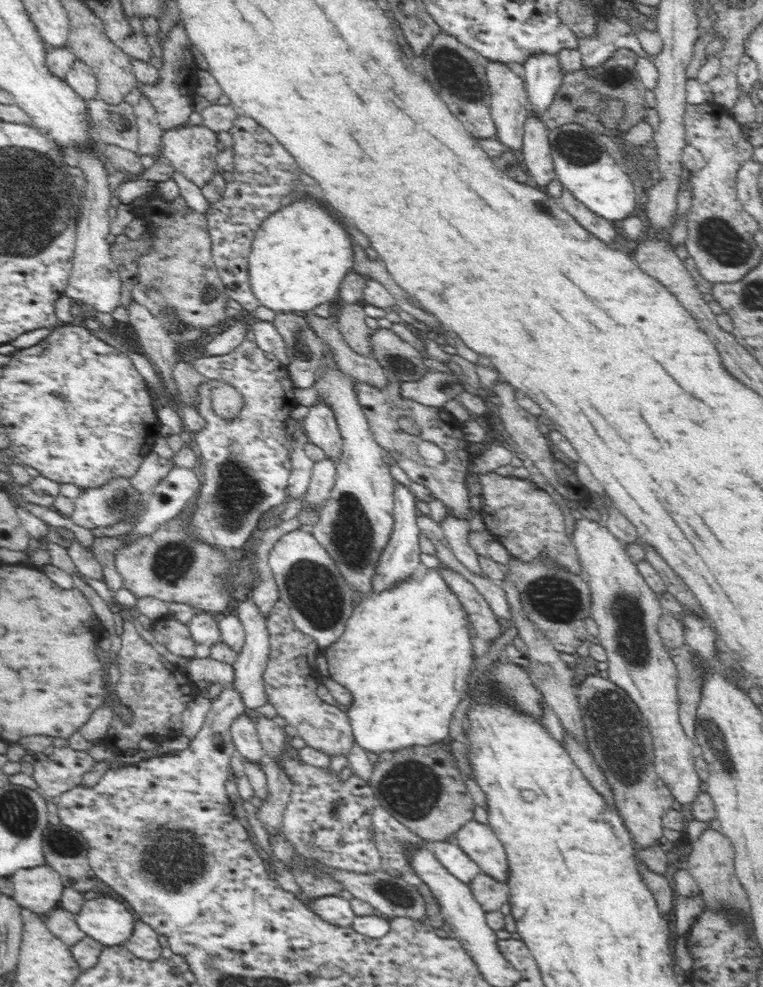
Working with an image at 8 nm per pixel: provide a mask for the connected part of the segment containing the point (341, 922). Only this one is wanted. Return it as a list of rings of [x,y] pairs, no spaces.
[[[340,895],[308,899],[308,908],[326,922],[341,927],[350,927],[354,918],[356,918],[356,914],[350,906],[350,901],[340,897]]]

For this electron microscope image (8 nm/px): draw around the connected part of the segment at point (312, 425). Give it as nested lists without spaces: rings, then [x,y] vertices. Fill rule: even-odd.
[[[328,403],[312,405],[302,423],[309,442],[322,448],[326,457],[337,463],[342,454],[343,438],[338,430],[332,407]]]

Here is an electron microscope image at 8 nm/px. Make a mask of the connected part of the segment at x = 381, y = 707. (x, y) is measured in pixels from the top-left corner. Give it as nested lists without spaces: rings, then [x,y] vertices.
[[[428,569],[422,576],[412,576],[392,588],[384,590],[384,592],[372,593],[368,600],[360,602],[357,609],[350,615],[342,636],[336,642],[330,644],[327,651],[324,651],[330,677],[343,687],[346,687],[352,695],[352,704],[348,706],[346,714],[348,715],[348,720],[350,720],[354,743],[365,751],[378,754],[382,751],[397,751],[410,746],[430,746],[439,742],[444,743],[448,739],[448,726],[450,726],[452,714],[454,714],[456,706],[460,704],[460,700],[466,695],[468,676],[475,668],[474,660],[476,660],[476,657],[472,647],[473,632],[467,619],[468,614],[464,611],[460,600],[453,595],[437,569]]]

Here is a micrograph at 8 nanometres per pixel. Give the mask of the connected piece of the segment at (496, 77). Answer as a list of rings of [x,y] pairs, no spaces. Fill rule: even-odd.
[[[488,61],[486,65],[487,84],[490,91],[490,104],[488,105],[491,118],[495,123],[498,140],[510,150],[521,150],[526,120],[528,118],[529,99],[525,89],[525,80],[520,70],[515,71],[506,63],[500,61]]]

